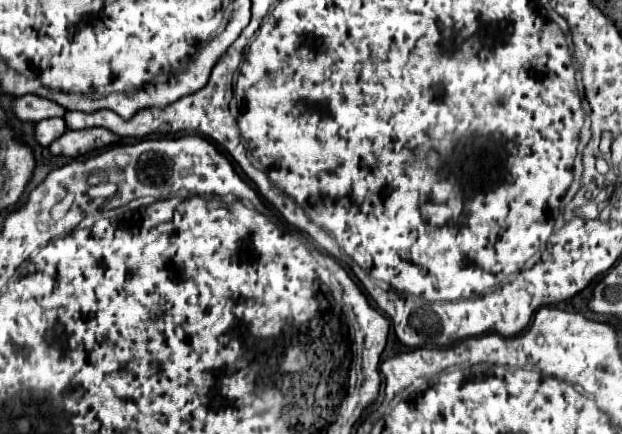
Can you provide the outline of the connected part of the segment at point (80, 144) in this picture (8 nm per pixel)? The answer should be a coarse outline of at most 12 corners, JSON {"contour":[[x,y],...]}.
{"contour":[[109,129],[69,131],[49,145],[53,155],[81,157],[121,137]]}

